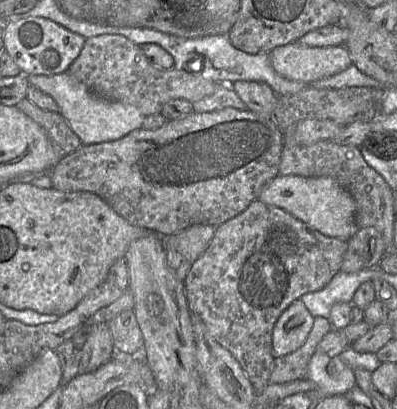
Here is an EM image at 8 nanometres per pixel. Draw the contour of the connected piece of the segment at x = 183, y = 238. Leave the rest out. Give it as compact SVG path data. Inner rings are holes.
M196 224L169 236L162 236L165 249L173 248L191 264L207 249L213 239L216 227L209 224Z

